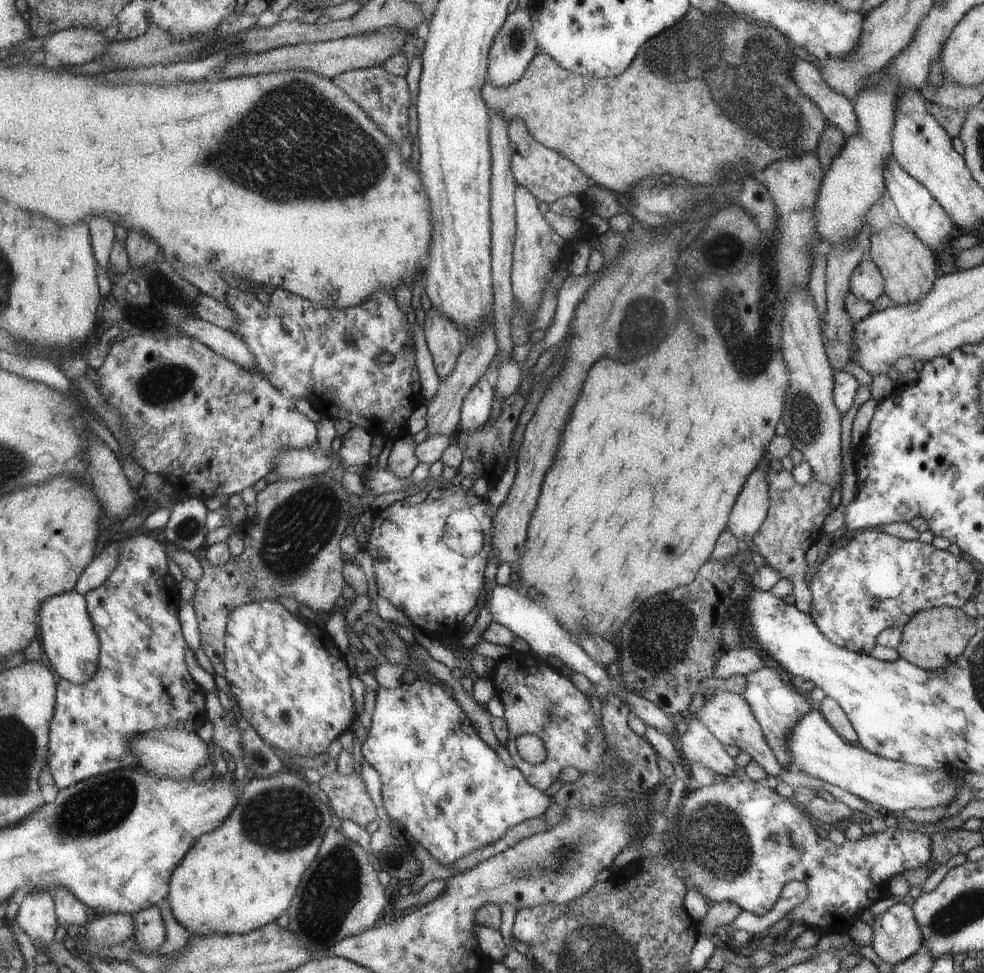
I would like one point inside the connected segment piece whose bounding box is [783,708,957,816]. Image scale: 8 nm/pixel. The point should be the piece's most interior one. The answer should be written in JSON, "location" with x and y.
{"location":[816,749]}

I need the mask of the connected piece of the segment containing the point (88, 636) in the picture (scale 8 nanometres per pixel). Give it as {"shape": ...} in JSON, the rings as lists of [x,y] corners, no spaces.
{"shape":[[[73,590],[43,602],[39,612],[39,640],[45,648],[45,654],[49,656],[55,672],[63,680],[71,680],[75,684],[87,684],[99,672],[101,636],[89,610],[87,596]]]}

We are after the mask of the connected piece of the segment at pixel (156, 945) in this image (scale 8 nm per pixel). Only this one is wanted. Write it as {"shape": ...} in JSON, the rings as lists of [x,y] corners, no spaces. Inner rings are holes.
{"shape":[[[151,906],[143,912],[137,912],[135,920],[137,920],[137,934],[133,938],[137,940],[137,946],[147,954],[161,950],[167,936],[165,936],[165,922],[159,906]]]}

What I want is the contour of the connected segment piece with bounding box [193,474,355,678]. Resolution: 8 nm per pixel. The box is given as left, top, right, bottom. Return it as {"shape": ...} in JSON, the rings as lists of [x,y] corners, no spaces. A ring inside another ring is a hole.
{"shape":[[[327,474],[267,484],[255,504],[257,516],[233,526],[233,532],[247,544],[243,556],[233,556],[225,566],[215,566],[207,558],[201,560],[203,578],[197,582],[193,608],[203,640],[201,650],[211,660],[215,674],[227,676],[229,614],[239,606],[289,596],[321,614],[331,612],[337,600],[345,596],[347,564],[343,560],[343,540],[355,514],[349,496],[351,492],[343,482]]]}

